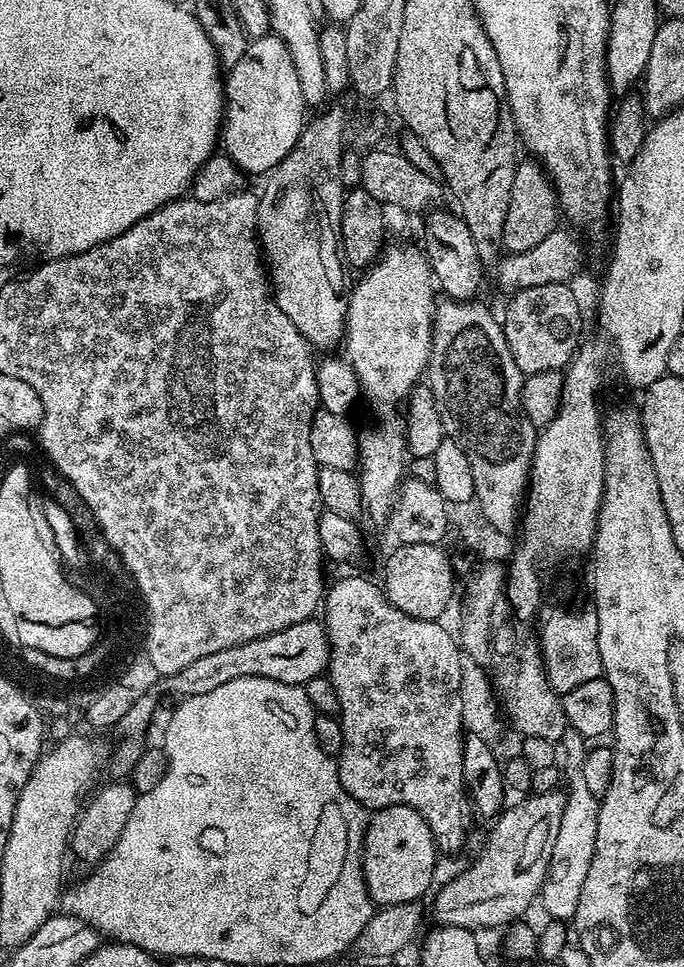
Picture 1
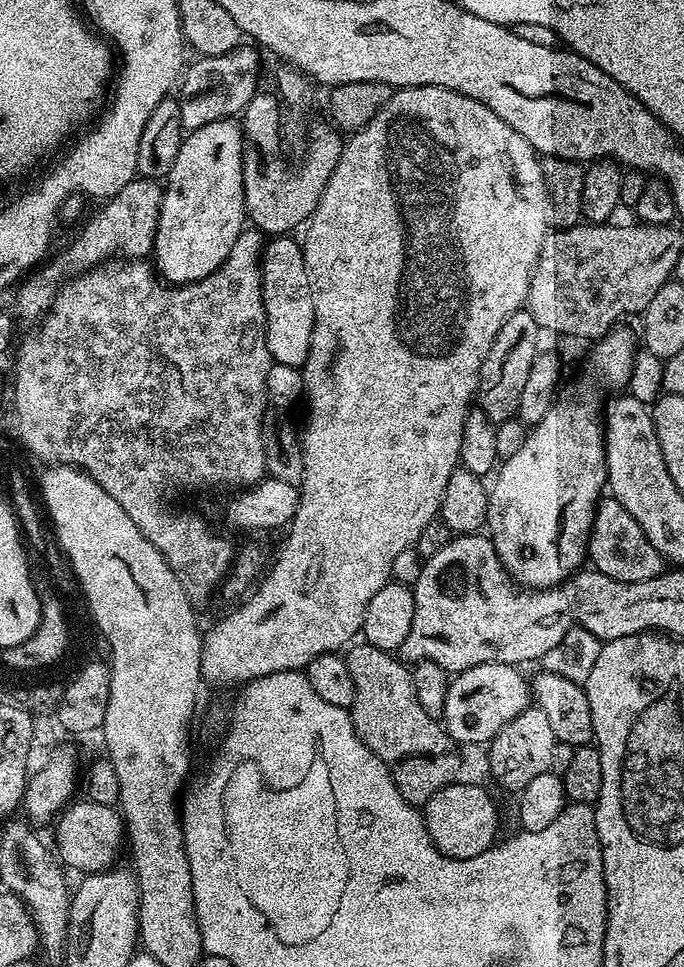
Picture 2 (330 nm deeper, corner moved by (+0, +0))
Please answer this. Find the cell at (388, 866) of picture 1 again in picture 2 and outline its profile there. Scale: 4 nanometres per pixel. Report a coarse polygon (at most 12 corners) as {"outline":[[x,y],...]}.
{"outline":[[453,782],[422,806],[434,846],[469,860],[497,843],[482,785]]}

